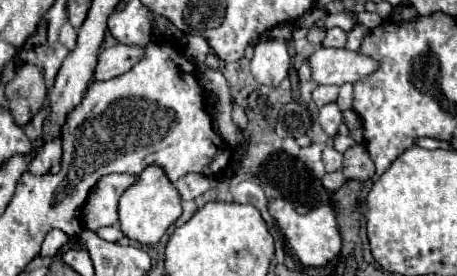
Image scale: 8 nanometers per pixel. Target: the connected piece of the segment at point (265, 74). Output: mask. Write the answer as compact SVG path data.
M278 39L260 41L254 49L250 71L258 83L278 87L290 71L288 43Z

